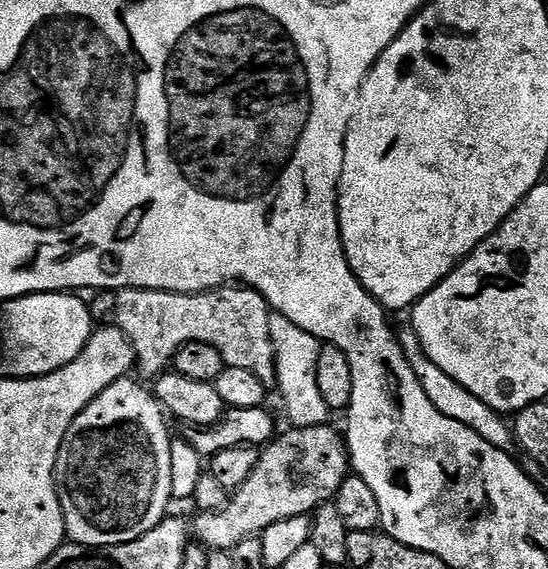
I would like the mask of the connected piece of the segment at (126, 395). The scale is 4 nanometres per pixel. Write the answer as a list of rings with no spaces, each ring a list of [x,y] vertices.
[[[129,376],[122,377],[116,383],[112,383],[112,387],[100,391],[100,395],[96,395],[96,399],[92,403],[88,403],[88,407],[84,407],[84,411],[80,411],[80,415],[76,415],[72,427],[68,427],[68,431],[64,435],[64,443],[60,443],[60,451],[56,455],[56,467],[54,468],[54,486],[64,515],[66,536],[73,544],[104,547],[105,545],[132,543],[132,539],[140,539],[140,535],[152,531],[152,527],[159,525],[168,516],[169,509],[166,508],[169,507],[170,501],[172,502],[174,497],[172,491],[172,447],[170,446],[172,434],[170,434],[169,427],[166,426],[168,417],[162,406],[159,405],[158,398],[147,386],[145,389],[141,385],[141,383],[143,384],[141,380],[138,380],[139,382],[130,380]]]

